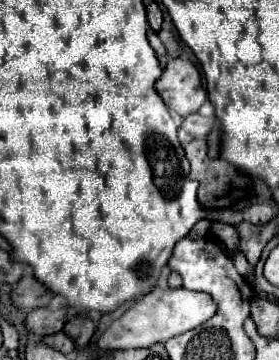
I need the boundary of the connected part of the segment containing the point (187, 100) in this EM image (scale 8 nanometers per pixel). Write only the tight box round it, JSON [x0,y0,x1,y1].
[155,58,207,116]

